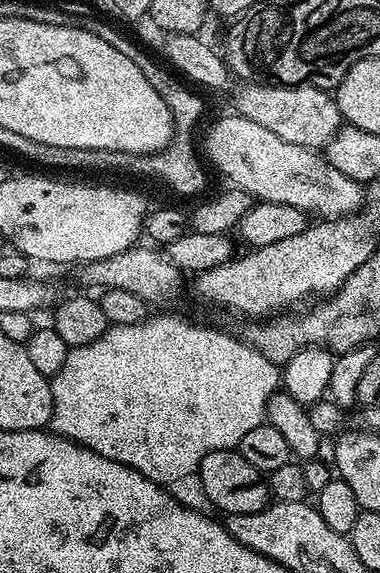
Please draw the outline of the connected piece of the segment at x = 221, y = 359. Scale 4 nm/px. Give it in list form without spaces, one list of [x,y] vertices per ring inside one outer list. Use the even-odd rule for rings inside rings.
[[[158,316],[147,318],[135,324],[116,324],[107,327],[106,333],[96,342],[88,342],[88,346],[72,348],[64,360],[64,366],[50,380],[52,390],[52,418],[49,427],[55,436],[63,436],[65,440],[76,442],[104,458],[112,458],[112,462],[120,462],[148,478],[152,482],[163,486],[178,484],[181,480],[186,480],[195,475],[199,462],[204,458],[204,454],[215,452],[221,448],[231,450],[237,449],[240,438],[248,434],[248,430],[256,430],[266,420],[266,407],[272,398],[272,394],[280,388],[280,368],[260,350],[256,350],[245,339],[237,340],[234,336],[229,336],[226,332],[221,332],[218,328],[205,328],[202,324],[189,324],[186,320],[181,320],[178,316]]]

